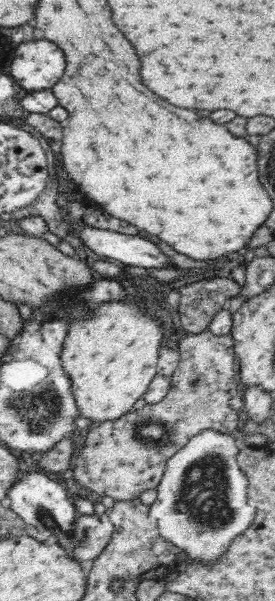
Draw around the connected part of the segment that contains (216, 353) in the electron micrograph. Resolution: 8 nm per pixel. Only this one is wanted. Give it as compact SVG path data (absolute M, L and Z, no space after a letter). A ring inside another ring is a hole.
M209 329L199 334L190 334L179 340L179 364L172 374L170 389L165 398L156 403L147 403L134 414L120 416L112 421L100 422L99 426L90 429L85 437L81 452L75 456L73 478L81 486L93 492L95 498L111 496L117 501L139 498L149 488L159 484L166 462L189 442L190 438L203 430L216 430L225 434L235 434L239 424L239 410L229 407L229 400L237 395L237 372L239 364L231 334L217 336Z

